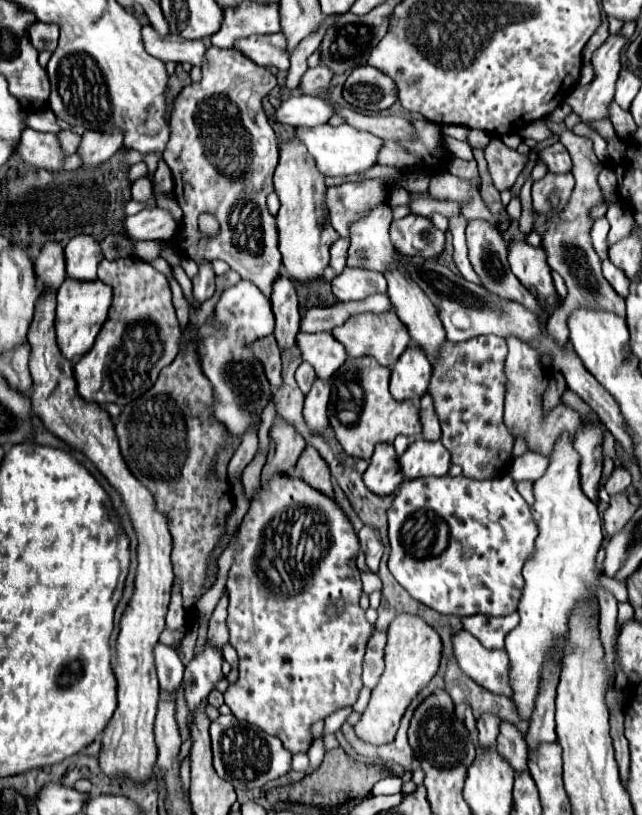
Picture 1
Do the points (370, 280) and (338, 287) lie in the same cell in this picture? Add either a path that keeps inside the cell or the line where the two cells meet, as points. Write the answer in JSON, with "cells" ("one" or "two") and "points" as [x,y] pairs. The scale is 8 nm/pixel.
{"cells":"one","points":[[354,276]]}

